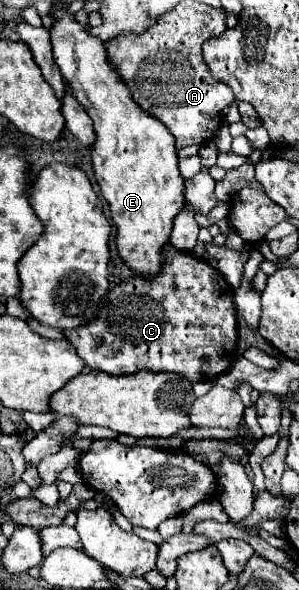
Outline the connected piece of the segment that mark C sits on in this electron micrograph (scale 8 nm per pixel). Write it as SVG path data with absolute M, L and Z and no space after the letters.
M172 246L166 254L164 270L150 278L132 276L112 292L108 292L108 300L102 306L102 312L90 324L78 326L76 330L64 330L78 356L92 370L102 370L114 376L120 374L136 374L140 370L148 372L172 372L188 378L192 384L208 382L216 376L230 370L236 360L236 344L238 344L238 324L236 324L236 308L232 300L216 300L216 293L223 294L229 284L224 276L212 268L206 260L196 258L190 252L176 250Z

